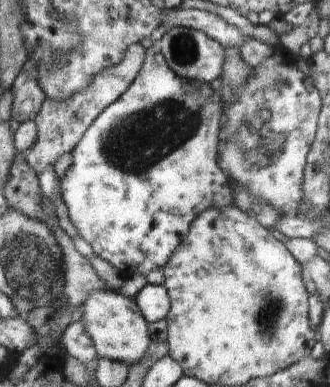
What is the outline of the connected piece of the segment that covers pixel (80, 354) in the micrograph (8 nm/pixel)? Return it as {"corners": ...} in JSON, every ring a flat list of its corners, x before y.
{"corners":[[82,320,72,322,63,334,59,335,59,338,64,343,64,349,68,355,77,359,81,364,89,365,91,361,97,359,95,345,86,333]]}

